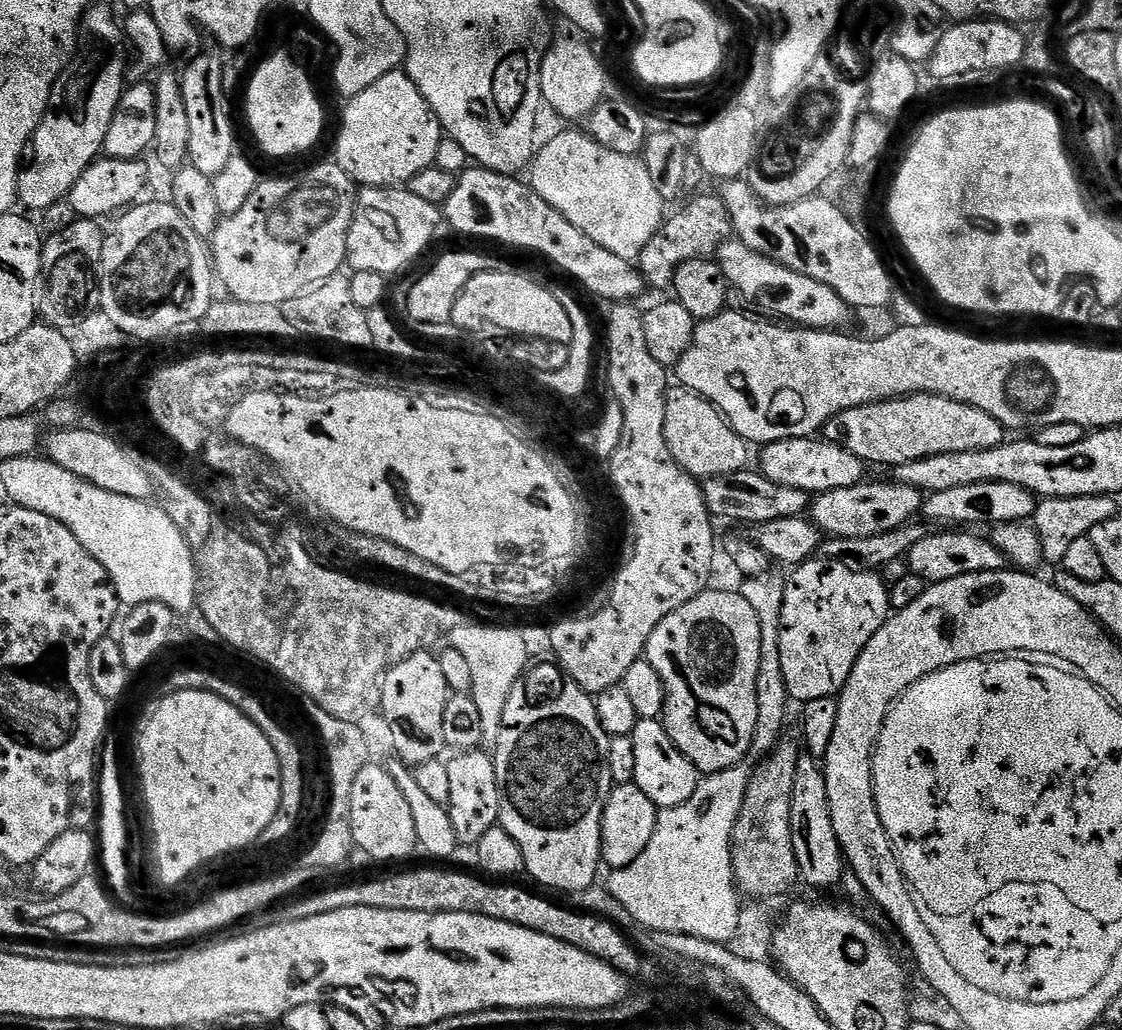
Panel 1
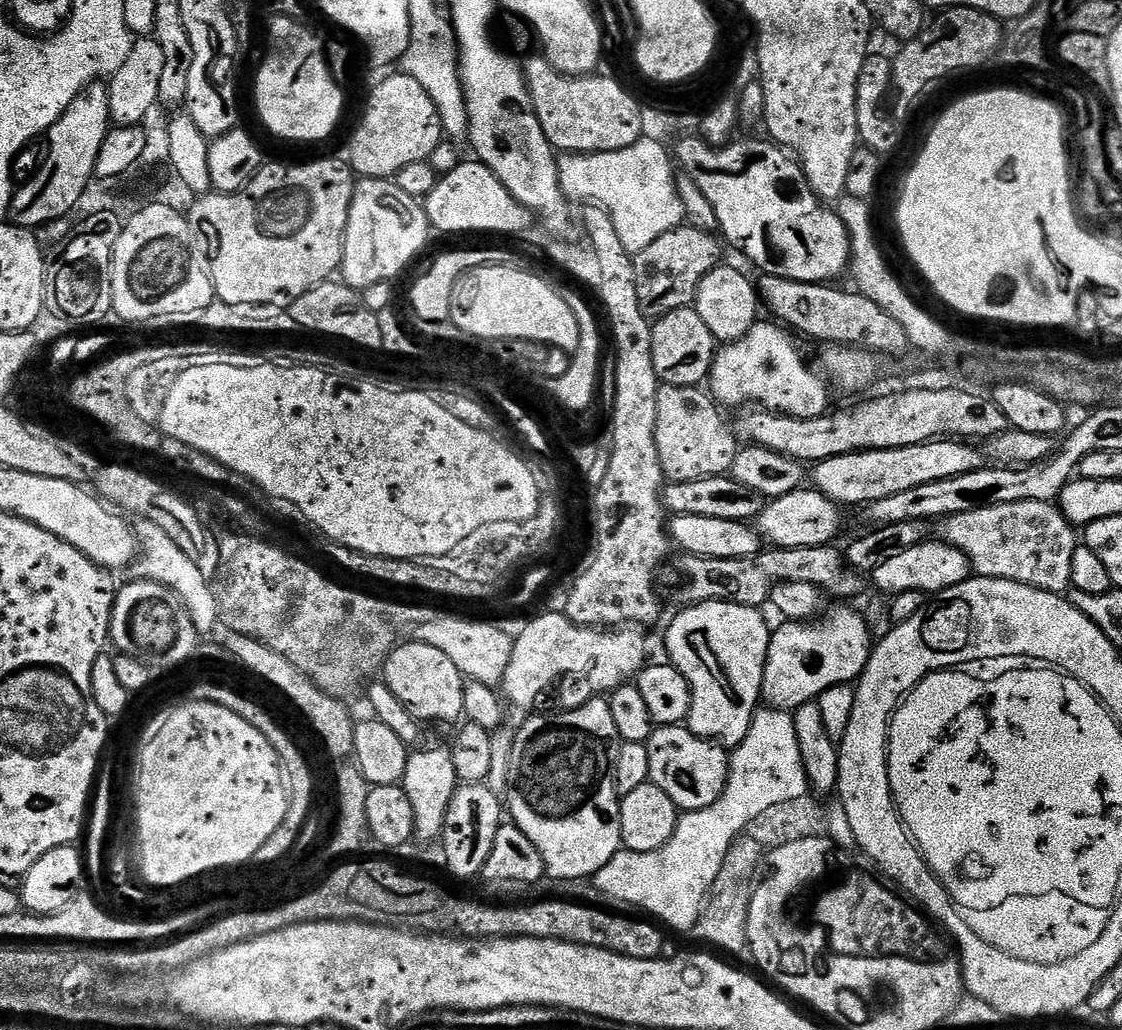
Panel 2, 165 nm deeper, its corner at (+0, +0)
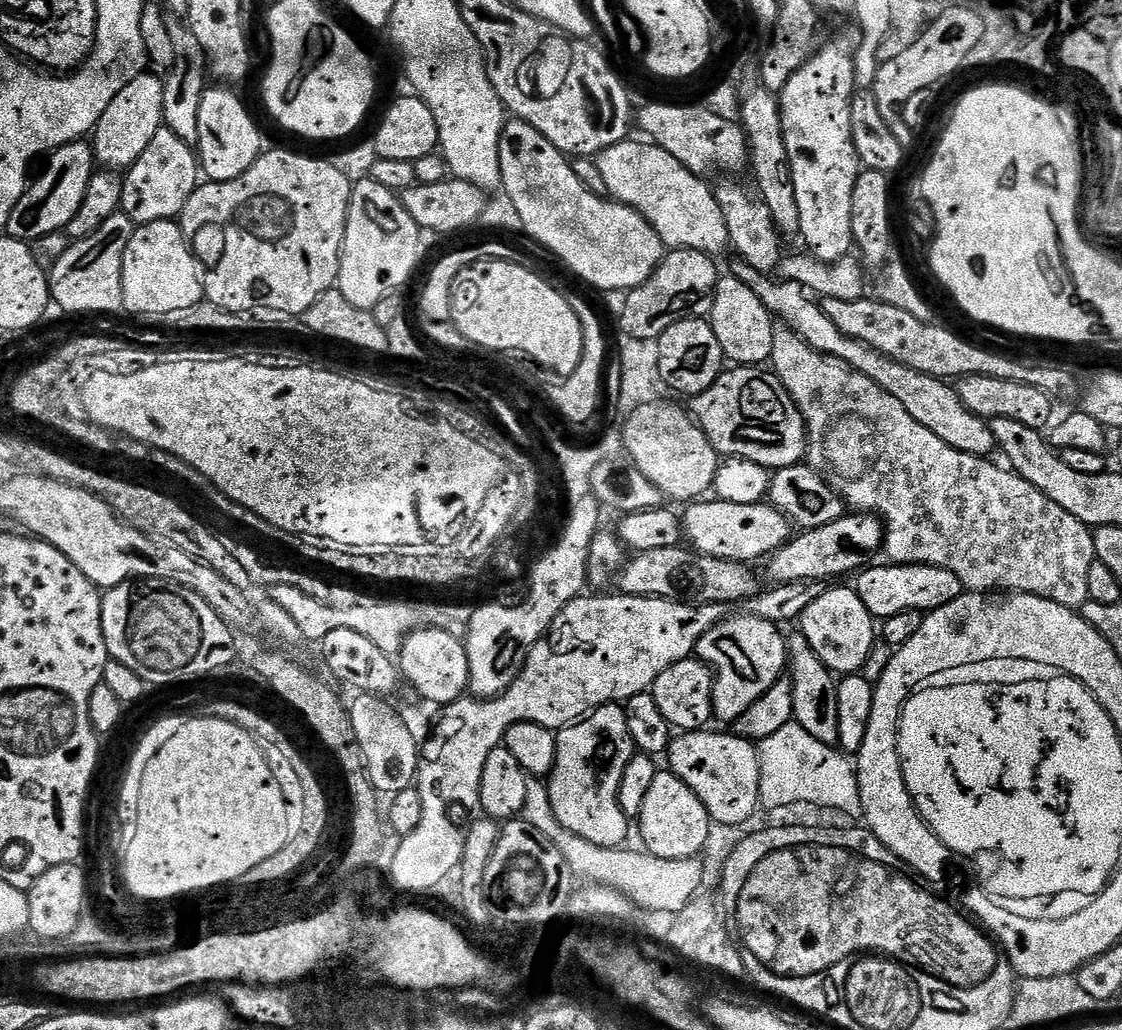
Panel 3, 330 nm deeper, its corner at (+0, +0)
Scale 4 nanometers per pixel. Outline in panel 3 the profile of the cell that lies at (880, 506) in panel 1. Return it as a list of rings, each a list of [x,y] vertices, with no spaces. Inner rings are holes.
[[[704,498],[699,502],[689,503],[685,508],[688,509],[682,512],[683,539],[695,551],[710,558],[741,562],[763,561],[790,539],[789,520],[768,502],[742,506],[742,502]]]

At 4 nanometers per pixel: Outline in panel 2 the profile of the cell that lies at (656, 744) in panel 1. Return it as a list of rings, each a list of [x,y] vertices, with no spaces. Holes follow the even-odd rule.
[[[661,724],[653,727],[647,746],[650,754],[649,781],[658,786],[658,790],[663,790],[666,798],[670,798],[670,802],[674,802],[681,813],[697,812],[718,802],[728,781],[730,759],[723,744],[715,740],[703,740],[686,726]]]

